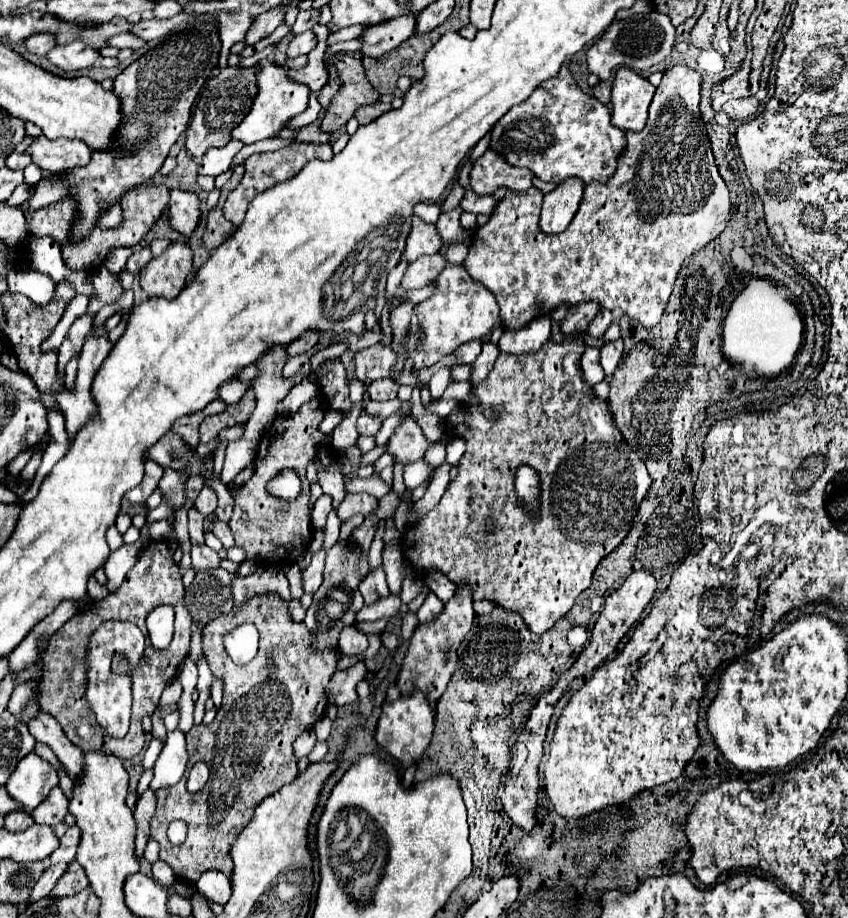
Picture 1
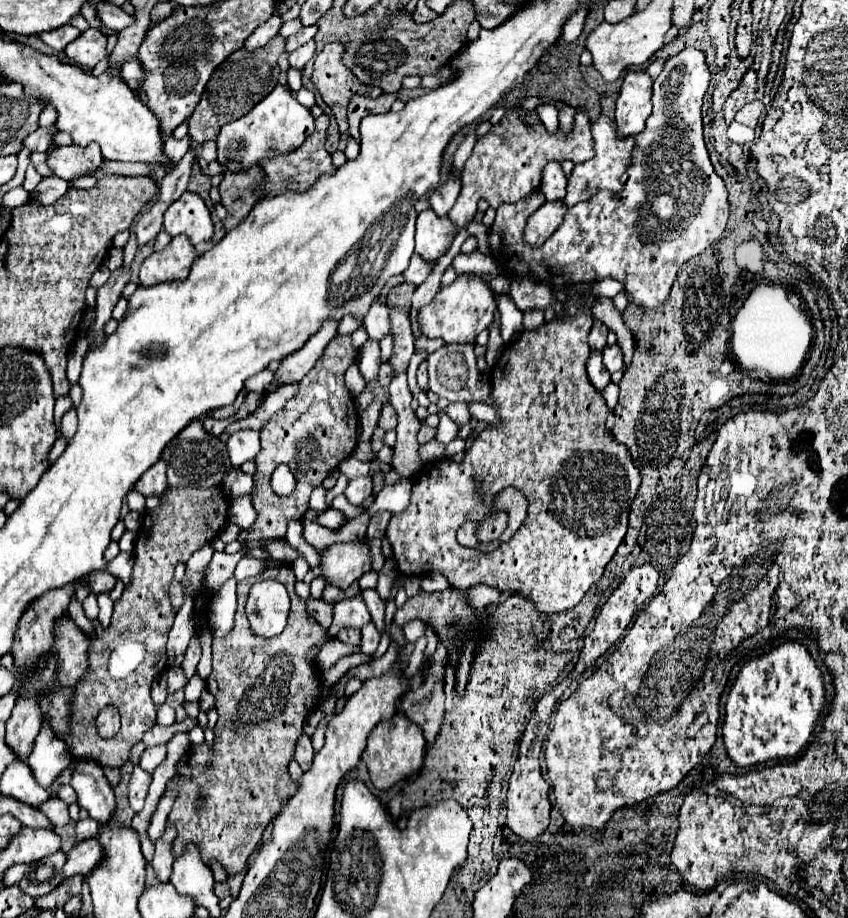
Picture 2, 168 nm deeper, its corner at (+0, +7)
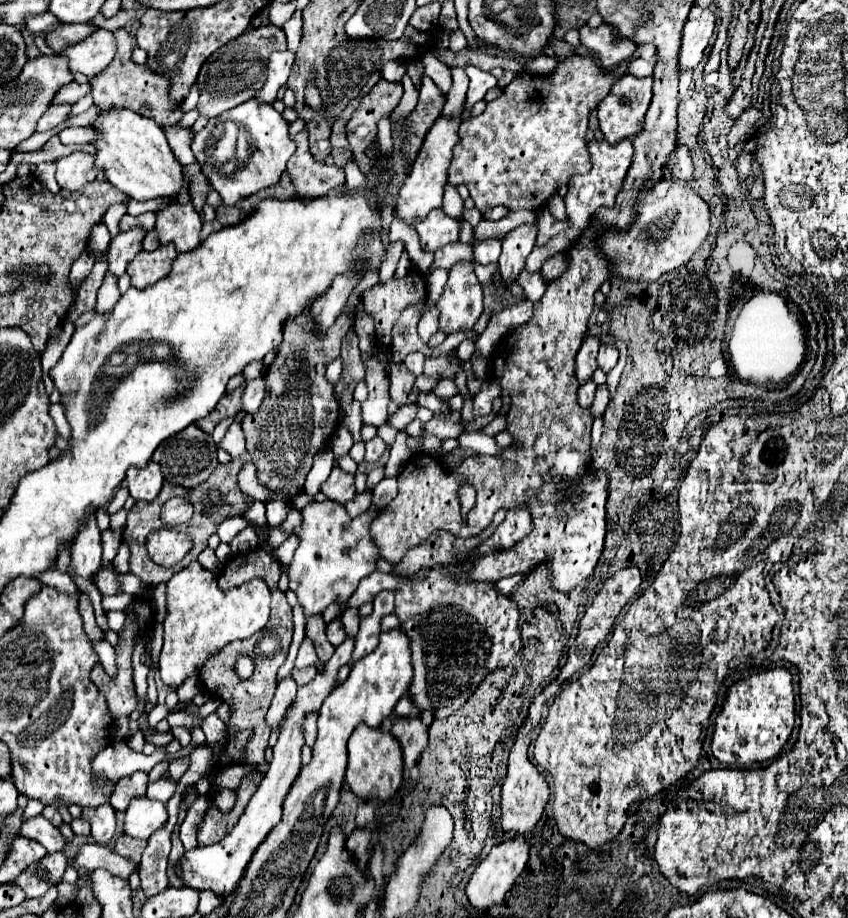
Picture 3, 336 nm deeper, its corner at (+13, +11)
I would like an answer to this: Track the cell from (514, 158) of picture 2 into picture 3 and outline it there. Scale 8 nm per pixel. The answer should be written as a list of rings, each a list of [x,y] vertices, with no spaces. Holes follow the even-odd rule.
[[[571,55],[563,59],[551,75],[517,75],[505,89],[503,95],[491,103],[479,117],[469,117],[459,127],[459,145],[453,149],[453,161],[449,167],[449,183],[453,187],[467,185],[471,199],[479,211],[493,209],[497,205],[509,211],[529,209],[539,211],[555,195],[561,185],[567,185],[575,173],[587,173],[589,151],[587,151],[587,129],[591,111],[607,97],[609,89],[623,73],[603,71],[591,55]]]

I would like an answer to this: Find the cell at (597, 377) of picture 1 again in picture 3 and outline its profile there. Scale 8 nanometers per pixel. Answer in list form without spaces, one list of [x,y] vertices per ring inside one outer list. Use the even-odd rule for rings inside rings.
[[[593,381],[581,385],[579,387],[579,393],[577,393],[577,403],[581,407],[591,407],[593,405],[593,399],[595,399],[595,389],[597,389],[597,385]]]

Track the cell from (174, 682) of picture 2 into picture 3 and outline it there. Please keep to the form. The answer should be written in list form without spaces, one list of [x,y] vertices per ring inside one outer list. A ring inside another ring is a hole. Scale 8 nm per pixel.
[[[193,561],[189,567],[181,569],[173,575],[173,579],[167,583],[167,619],[165,619],[165,641],[161,649],[161,661],[159,661],[159,673],[163,683],[177,689],[189,675],[197,673],[209,657],[219,653],[227,643],[235,639],[247,639],[253,633],[261,631],[269,619],[269,603],[271,603],[271,591],[261,579],[251,579],[239,587],[225,591],[217,589],[215,573],[203,569],[197,561]]]

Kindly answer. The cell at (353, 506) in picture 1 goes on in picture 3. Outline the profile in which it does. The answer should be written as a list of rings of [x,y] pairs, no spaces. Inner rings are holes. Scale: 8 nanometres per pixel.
[[[333,467],[329,479],[321,485],[321,493],[337,503],[347,503],[355,495],[355,479],[339,467]]]

